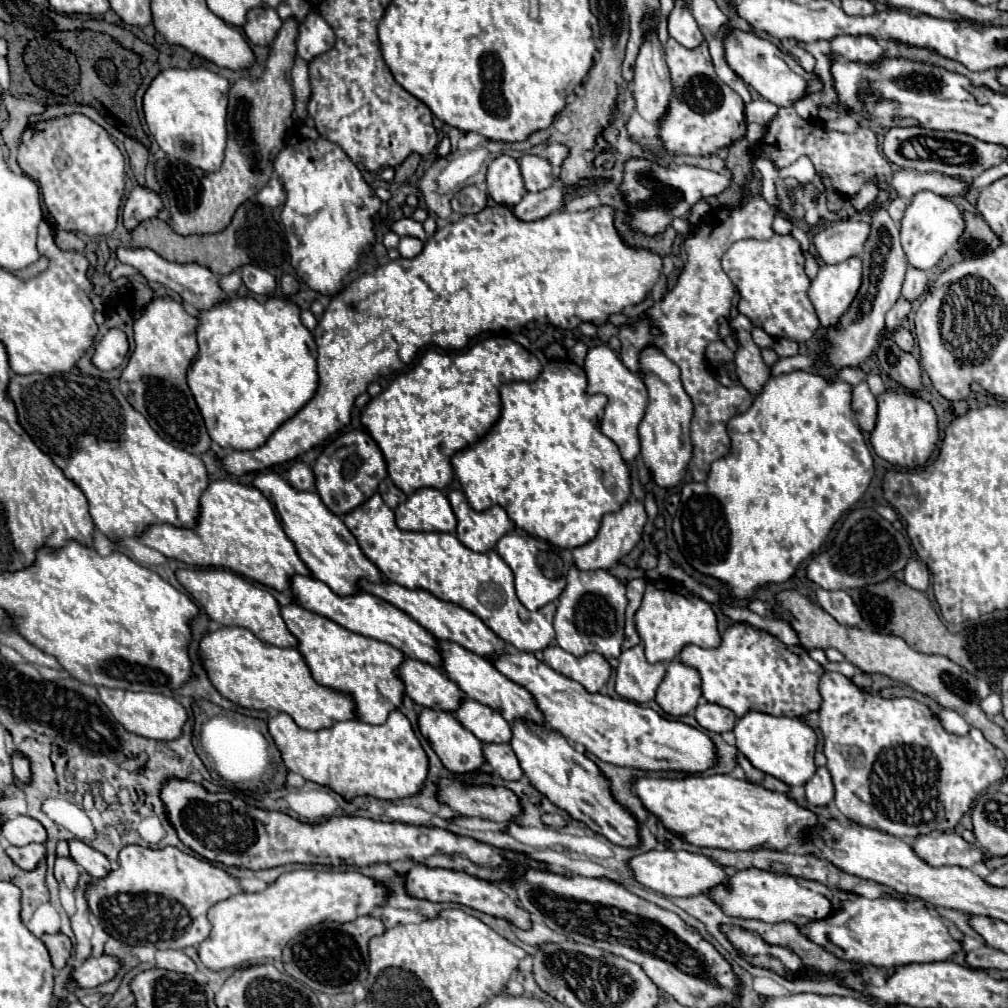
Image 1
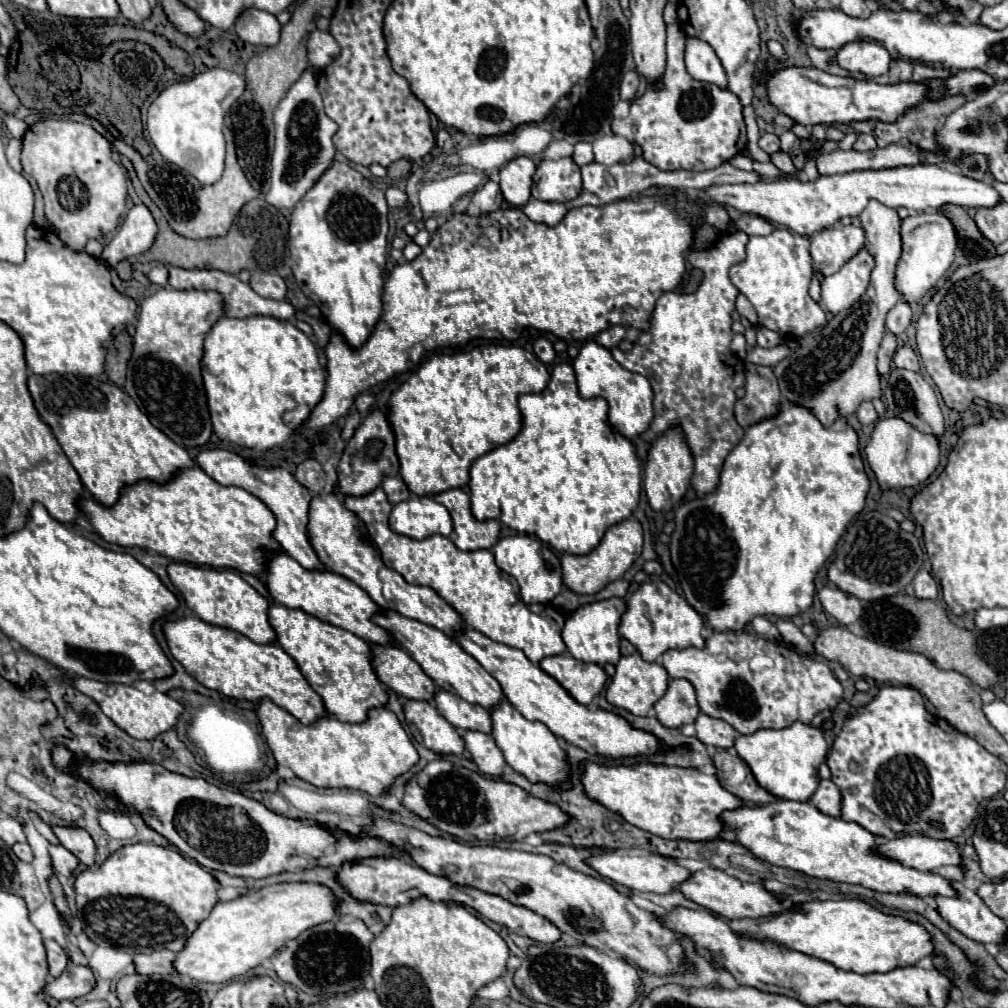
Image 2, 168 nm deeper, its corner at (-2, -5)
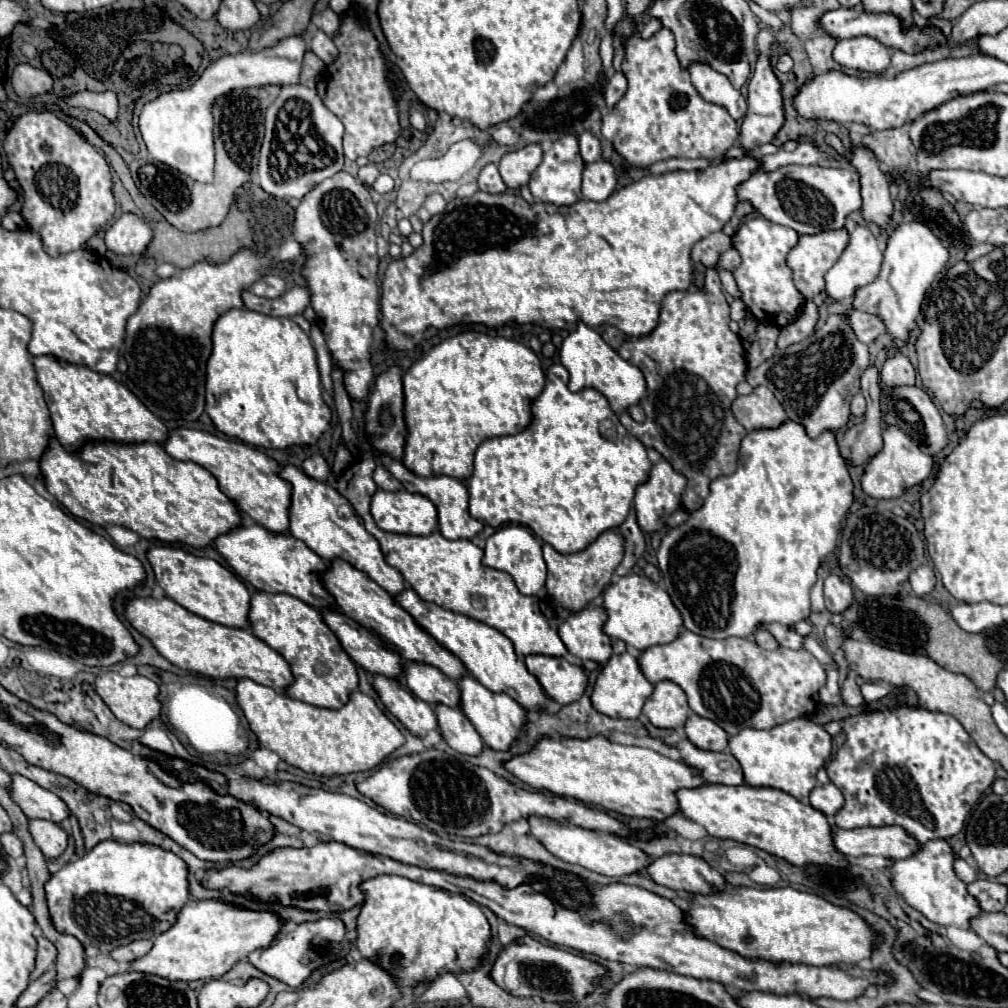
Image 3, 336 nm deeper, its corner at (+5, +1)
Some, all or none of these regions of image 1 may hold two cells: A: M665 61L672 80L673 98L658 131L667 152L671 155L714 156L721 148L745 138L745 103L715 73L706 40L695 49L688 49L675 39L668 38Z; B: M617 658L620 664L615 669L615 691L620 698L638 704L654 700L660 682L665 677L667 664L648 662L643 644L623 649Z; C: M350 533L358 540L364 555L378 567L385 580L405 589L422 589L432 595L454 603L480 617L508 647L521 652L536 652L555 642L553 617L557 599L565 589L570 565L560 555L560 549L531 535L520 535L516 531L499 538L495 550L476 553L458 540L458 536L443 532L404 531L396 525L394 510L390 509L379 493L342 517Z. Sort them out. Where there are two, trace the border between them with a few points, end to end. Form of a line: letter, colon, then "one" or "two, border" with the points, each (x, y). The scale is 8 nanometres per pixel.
A: one
B: one
C: two, border (494, 551), (512, 573), (515, 595), (529, 610), (535, 610), (552, 601), (555, 603)

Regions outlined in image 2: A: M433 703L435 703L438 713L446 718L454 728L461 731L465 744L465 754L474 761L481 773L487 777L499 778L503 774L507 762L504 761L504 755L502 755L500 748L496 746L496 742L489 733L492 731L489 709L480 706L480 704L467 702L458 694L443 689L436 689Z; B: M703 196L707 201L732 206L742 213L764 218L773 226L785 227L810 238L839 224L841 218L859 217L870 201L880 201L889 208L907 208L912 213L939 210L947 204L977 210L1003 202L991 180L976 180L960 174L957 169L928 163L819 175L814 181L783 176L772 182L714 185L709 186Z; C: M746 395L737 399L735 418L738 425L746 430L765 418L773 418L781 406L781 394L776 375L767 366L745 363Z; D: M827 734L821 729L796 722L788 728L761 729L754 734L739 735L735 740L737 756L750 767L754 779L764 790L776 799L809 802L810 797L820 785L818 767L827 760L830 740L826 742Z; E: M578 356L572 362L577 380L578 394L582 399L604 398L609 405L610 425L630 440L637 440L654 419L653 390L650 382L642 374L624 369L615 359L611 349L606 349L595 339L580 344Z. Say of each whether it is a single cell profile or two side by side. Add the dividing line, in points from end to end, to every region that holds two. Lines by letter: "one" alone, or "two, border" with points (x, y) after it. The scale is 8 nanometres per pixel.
A: two, border (461, 731), (463, 729), (476, 729), (489, 733)
B: one
C: one
D: one
E: one

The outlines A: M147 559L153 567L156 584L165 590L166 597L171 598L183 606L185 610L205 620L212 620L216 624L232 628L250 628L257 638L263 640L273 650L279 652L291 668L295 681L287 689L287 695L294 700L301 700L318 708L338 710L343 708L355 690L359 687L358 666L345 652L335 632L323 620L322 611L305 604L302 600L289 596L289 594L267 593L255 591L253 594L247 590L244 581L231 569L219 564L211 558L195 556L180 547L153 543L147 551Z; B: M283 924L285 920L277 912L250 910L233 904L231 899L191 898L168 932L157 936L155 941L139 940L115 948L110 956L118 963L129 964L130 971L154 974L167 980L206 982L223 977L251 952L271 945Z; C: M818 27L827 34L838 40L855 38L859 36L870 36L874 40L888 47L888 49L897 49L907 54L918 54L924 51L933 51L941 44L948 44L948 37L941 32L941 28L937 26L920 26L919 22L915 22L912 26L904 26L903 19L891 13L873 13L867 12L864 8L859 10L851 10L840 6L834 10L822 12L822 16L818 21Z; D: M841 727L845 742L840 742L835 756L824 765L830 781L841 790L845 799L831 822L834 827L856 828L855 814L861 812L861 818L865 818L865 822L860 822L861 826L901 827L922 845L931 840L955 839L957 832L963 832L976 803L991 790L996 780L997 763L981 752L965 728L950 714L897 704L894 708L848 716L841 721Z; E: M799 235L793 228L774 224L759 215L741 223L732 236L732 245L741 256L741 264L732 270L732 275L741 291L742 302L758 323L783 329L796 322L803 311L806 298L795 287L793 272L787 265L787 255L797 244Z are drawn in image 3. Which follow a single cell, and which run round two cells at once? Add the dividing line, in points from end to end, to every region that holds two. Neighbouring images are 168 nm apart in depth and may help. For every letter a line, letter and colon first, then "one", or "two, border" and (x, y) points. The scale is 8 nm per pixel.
A: two, border (252, 594), (248, 610), (250, 627)
B: two, border (154, 941), (148, 952), (134, 959), (129, 964)
C: one
D: one
E: one

